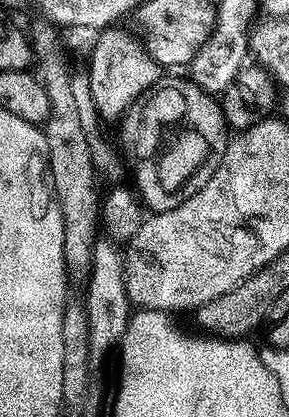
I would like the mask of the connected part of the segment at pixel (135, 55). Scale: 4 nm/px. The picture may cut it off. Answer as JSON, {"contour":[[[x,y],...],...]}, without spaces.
{"contour":[[[108,27],[102,30],[96,36],[99,38],[96,39],[95,50],[91,53],[89,74],[92,95],[97,111],[103,119],[121,116],[135,100],[138,102],[148,90],[158,86],[161,81],[161,67],[148,53],[146,44],[138,36],[130,37],[125,30],[119,28],[123,27]]]}

